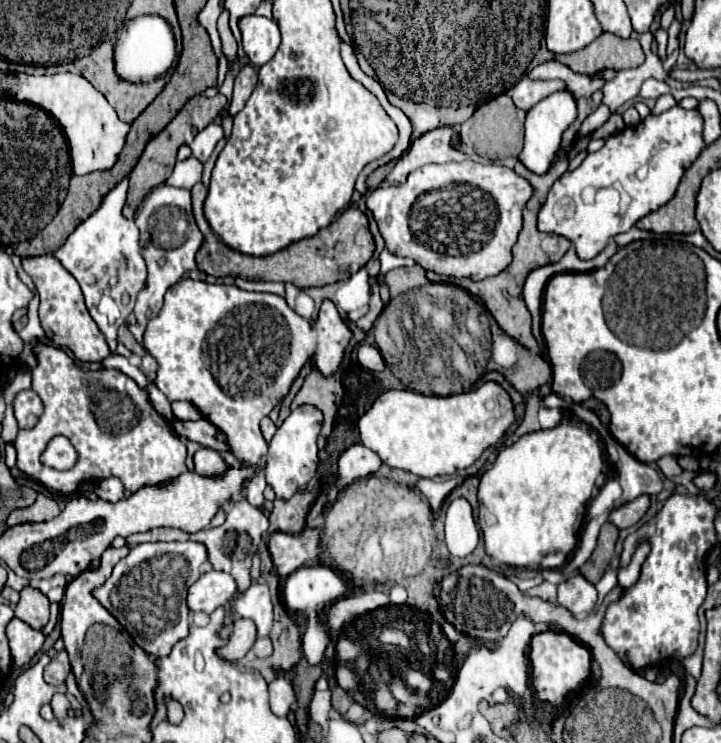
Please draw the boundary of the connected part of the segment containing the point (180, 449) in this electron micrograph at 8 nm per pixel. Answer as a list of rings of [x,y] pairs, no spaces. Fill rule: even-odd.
[[[42,341],[36,343],[32,351],[38,361],[38,365],[32,369],[32,389],[44,401],[44,415],[32,429],[18,429],[14,445],[18,451],[16,465],[22,473],[40,481],[52,491],[70,495],[82,481],[90,479],[96,481],[118,477],[128,491],[138,491],[144,485],[156,485],[186,471],[186,443],[178,439],[172,425],[156,413],[148,399],[148,391],[138,387],[134,379],[116,369],[94,371],[94,379],[98,383],[106,383],[104,387],[116,391],[116,395],[126,395],[132,405],[130,409],[108,409],[108,423],[98,423],[90,405],[92,397],[88,395],[88,375],[84,375],[74,359],[60,347],[52,347]],[[52,435],[66,435],[76,447],[80,459],[74,469],[44,469],[40,463],[44,443],[50,441]]]

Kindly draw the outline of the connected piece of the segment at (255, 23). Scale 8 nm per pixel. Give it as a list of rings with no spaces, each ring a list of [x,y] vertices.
[[[246,15],[238,19],[238,27],[242,33],[242,47],[250,63],[256,67],[268,63],[280,45],[276,21],[260,15]]]

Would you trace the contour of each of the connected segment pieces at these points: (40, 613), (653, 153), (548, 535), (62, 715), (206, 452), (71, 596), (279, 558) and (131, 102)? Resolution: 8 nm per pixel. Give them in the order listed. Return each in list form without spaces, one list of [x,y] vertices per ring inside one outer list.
[[[26,585],[20,591],[20,601],[14,609],[14,615],[36,629],[42,629],[48,621],[48,613],[50,613],[48,609],[50,609],[48,597],[40,589]]]
[[[674,105],[660,115],[650,113],[638,125],[628,129],[624,127],[620,133],[610,135],[602,149],[588,153],[580,167],[576,167],[574,171],[566,171],[552,185],[548,199],[538,213],[538,229],[570,239],[576,249],[570,247],[558,263],[534,269],[524,283],[522,295],[532,313],[532,333],[538,339],[540,355],[544,355],[540,307],[548,279],[564,271],[592,271],[604,267],[618,249],[618,245],[614,241],[608,243],[608,239],[628,231],[640,217],[656,211],[672,199],[684,171],[696,161],[696,157],[704,149],[702,123],[704,121],[696,109],[686,111],[680,105]]]
[[[566,417],[559,425],[554,427],[554,429],[532,431],[532,433],[522,435],[516,443],[504,447],[504,449],[498,453],[494,465],[482,473],[482,477],[480,477],[480,487],[478,487],[478,501],[482,503],[482,505],[480,505],[480,515],[478,515],[478,525],[480,525],[482,535],[484,535],[486,553],[488,553],[492,559],[496,559],[496,561],[500,561],[500,563],[504,563],[504,565],[510,565],[510,567],[538,569],[544,555],[548,555],[548,553],[564,553],[564,555],[568,555],[568,553],[574,549],[574,545],[576,545],[574,523],[576,523],[576,519],[578,519],[580,509],[582,509],[584,503],[590,499],[592,489],[594,489],[594,483],[596,483],[596,477],[602,473],[602,465],[604,465],[604,461],[602,461],[602,449],[600,449],[600,445],[592,439],[591,431],[592,429],[586,423]]]
[[[56,693],[54,697],[52,697],[52,711],[54,711],[54,719],[58,721],[58,723],[62,723],[66,717],[68,717],[68,711],[70,711],[70,701],[66,699],[66,695],[62,695],[62,693]]]
[[[202,447],[194,453],[194,469],[200,475],[216,475],[226,469],[226,463],[218,451]]]
[[[108,547],[102,557],[100,557],[100,565],[94,567],[94,569],[86,569],[84,573],[80,573],[76,579],[72,579],[66,587],[66,597],[64,597],[64,605],[62,605],[62,619],[60,619],[60,627],[62,627],[62,635],[64,635],[64,649],[68,651],[70,655],[70,663],[76,667],[76,665],[84,665],[82,663],[82,645],[84,645],[84,633],[88,631],[90,625],[94,623],[104,623],[104,625],[110,625],[110,627],[116,627],[120,629],[120,623],[90,595],[90,591],[96,587],[96,585],[102,585],[106,579],[108,579],[108,573],[112,573],[112,565],[116,565],[116,561],[120,561],[122,557],[126,557],[128,553],[128,547],[122,547],[122,549],[116,549],[116,547]]]
[[[304,529],[300,535],[288,535],[282,531],[276,531],[270,535],[268,549],[274,561],[274,569],[284,579],[302,565],[316,563],[316,557],[320,553],[318,549],[318,531],[316,529]]]
[[[98,77],[98,85],[94,87],[108,99],[124,123],[132,123],[156,99],[164,85],[166,79],[134,85],[120,77]]]

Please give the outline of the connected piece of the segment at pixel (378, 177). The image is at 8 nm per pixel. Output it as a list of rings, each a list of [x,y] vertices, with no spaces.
[[[394,161],[389,162],[388,164],[377,168],[372,172],[367,179],[367,186],[370,191],[376,189],[379,184],[386,178],[394,167]]]

